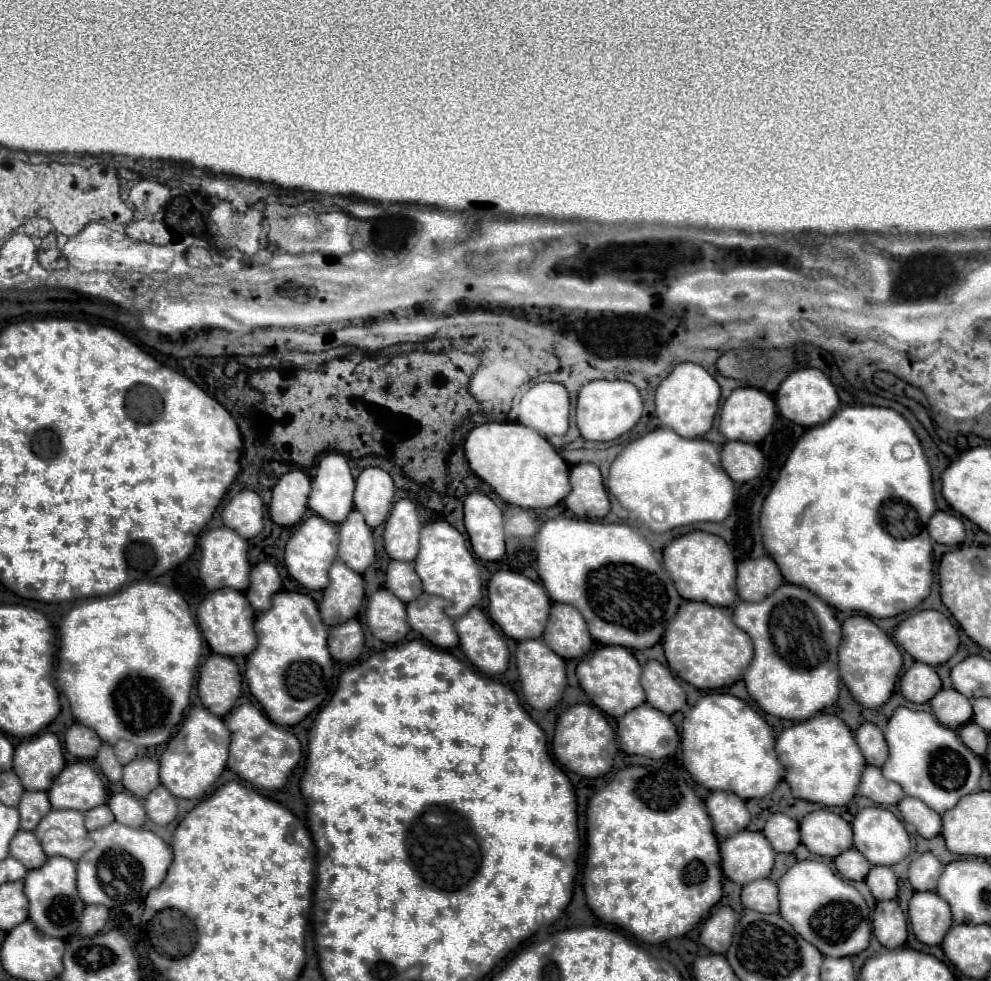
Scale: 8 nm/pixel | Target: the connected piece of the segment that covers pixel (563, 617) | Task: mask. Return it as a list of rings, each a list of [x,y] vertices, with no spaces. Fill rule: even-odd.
[[[552,604],[542,640],[564,660],[580,658],[592,646],[584,618],[570,604]]]

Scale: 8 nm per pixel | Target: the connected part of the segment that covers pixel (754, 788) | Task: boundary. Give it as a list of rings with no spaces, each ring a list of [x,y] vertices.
[[[706,694],[684,716],[682,762],[692,778],[708,790],[736,792],[736,796],[764,798],[784,776],[774,750],[776,738],[768,722],[744,700],[732,694]]]

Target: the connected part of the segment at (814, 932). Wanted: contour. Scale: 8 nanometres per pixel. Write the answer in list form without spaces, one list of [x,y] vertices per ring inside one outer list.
[[[818,860],[794,864],[778,880],[780,914],[788,920],[804,940],[812,942],[824,956],[854,956],[868,946],[870,940],[870,910],[862,894],[844,882],[832,868]]]

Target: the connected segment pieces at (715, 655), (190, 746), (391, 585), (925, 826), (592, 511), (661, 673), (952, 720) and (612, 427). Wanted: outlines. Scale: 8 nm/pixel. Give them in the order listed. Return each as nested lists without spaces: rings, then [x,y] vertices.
[[[684,600],[672,624],[668,624],[664,638],[662,638],[662,646],[664,646],[664,656],[670,664],[670,668],[688,684],[692,684],[698,690],[714,690],[714,688],[726,688],[732,686],[742,672],[748,668],[748,664],[752,662],[752,640],[750,636],[736,628],[736,624],[732,620],[728,620],[728,614],[720,608],[720,606],[710,606],[704,604],[706,602],[688,602],[694,600]]]
[[[202,706],[192,708],[184,718],[178,734],[170,738],[170,742],[160,754],[160,782],[176,798],[192,800],[203,798],[226,768],[230,736],[232,734],[224,726],[222,718],[210,714]]]
[[[392,560],[386,570],[386,588],[404,602],[410,602],[422,594],[422,582],[412,562]]]
[[[906,796],[898,804],[898,810],[900,810],[904,822],[912,824],[922,838],[934,838],[940,834],[942,816],[938,812],[934,812],[932,808],[928,808],[922,800]]]
[[[594,464],[572,466],[570,484],[572,492],[564,498],[564,504],[578,518],[604,518],[610,512],[610,500],[598,466]]]
[[[648,662],[642,670],[640,684],[646,692],[646,702],[664,714],[680,712],[686,704],[686,694],[674,674],[660,662]]]
[[[944,688],[940,690],[932,700],[930,706],[934,710],[934,716],[948,728],[956,730],[960,726],[964,726],[964,722],[968,722],[972,718],[972,704],[966,696],[962,696],[960,692],[952,690],[952,688]]]
[[[592,380],[580,388],[576,402],[576,424],[584,440],[610,442],[632,430],[642,416],[642,398],[634,384],[624,380]]]

